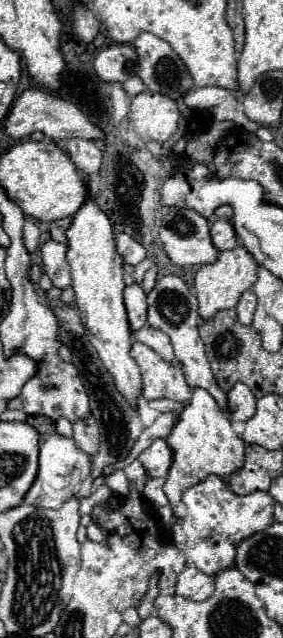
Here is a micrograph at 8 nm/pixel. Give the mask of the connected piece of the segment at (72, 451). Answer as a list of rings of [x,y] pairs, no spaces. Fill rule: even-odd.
[[[53,433],[47,437],[47,441],[39,449],[39,471],[37,471],[37,477],[35,477],[35,481],[23,501],[27,505],[35,505],[35,507],[59,509],[67,499],[71,499],[79,493],[81,483],[89,477],[89,473],[91,473],[89,455],[83,453],[75,445],[73,439],[67,439],[67,437]]]

